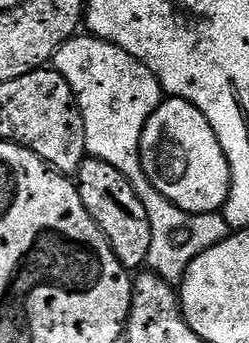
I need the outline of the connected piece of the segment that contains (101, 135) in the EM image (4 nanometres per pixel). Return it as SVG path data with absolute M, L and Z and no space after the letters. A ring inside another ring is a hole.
M76 34L57 51L53 61L54 71L67 79L75 95L81 118L85 122L85 146L90 159L109 162L109 166L121 170L125 178L137 190L145 214L149 214L149 226L153 230L153 242L149 246L146 267L156 272L168 284L175 286L182 281L189 262L197 254L205 254L217 242L230 236L233 229L219 212L193 214L181 210L169 198L165 198L151 185L141 166L141 134L149 118L165 99L163 87L155 75L135 56L121 50L116 44L99 40L90 34Z

